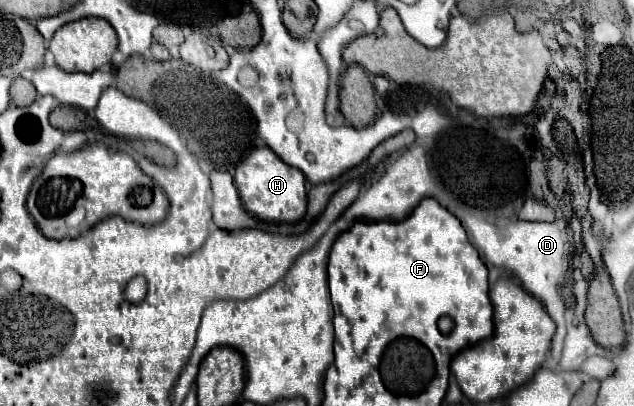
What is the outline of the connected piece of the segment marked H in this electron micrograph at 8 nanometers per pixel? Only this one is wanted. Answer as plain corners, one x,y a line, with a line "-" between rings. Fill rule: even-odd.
269,147
255,149
245,161
241,161
235,169
235,187
239,199
247,213
255,215
261,221
269,223
297,223
303,219
307,209
307,189
305,189
305,175
301,171
281,163

